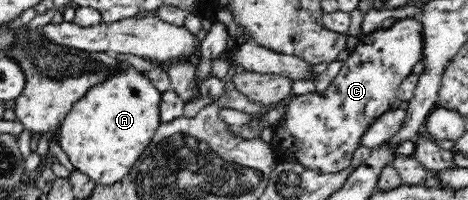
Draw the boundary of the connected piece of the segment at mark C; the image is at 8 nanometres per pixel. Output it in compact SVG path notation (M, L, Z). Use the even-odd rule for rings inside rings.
M399 17L393 25L375 30L359 38L358 44L351 53L342 56L341 67L336 77L330 82L324 94L309 92L293 95L284 103L286 114L275 127L275 138L271 147L275 147L282 157L291 163L300 163L319 173L336 174L351 165L353 152L360 146L365 129L371 125L381 113L399 105L398 89L401 82L411 73L413 65L421 61L421 22L414 17Z

